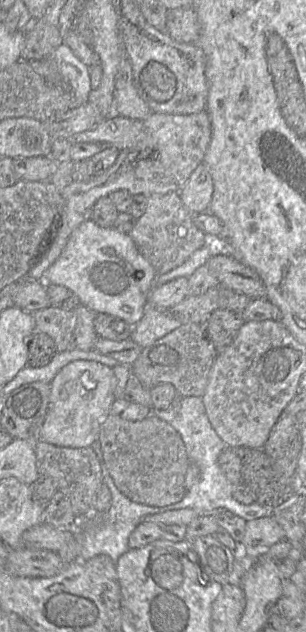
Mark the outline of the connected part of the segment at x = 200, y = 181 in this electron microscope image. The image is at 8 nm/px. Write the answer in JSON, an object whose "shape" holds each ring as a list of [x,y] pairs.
{"shape":[[[203,162],[192,172],[179,194],[184,206],[193,215],[209,212],[213,195],[213,182]]]}

